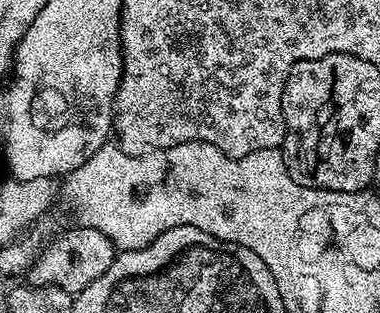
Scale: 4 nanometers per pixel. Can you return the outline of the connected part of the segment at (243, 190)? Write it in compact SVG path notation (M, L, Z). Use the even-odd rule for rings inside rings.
M109 142L87 162L83 162L83 166L64 177L62 184L65 185L62 188L60 185L59 192L73 207L73 216L77 219L74 221L80 227L102 232L114 249L122 252L139 250L155 242L161 232L188 224L229 244L238 244L247 251L259 254L265 264L273 264L271 274L277 280L289 280L289 272L285 272L285 264L281 264L281 260L285 260L285 256L281 256L281 240L289 240L285 232L289 232L289 224L297 220L297 212L313 204L333 204L333 200L341 204L341 192L326 192L296 184L285 168L281 148L255 150L246 156L235 157L200 142L159 148L146 156L128 156L116 143Z

